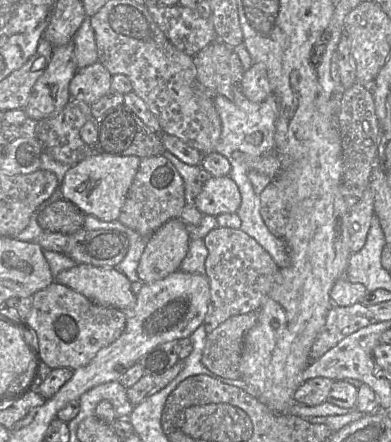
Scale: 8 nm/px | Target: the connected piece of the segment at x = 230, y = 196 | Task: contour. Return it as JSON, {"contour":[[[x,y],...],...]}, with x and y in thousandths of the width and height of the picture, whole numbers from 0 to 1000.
{"contour":[[[540,400],[517,419],[517,432],[496,450],[496,466],[519,484],[555,491],[563,484],[606,482],[616,439],[606,416],[586,400]]]}

